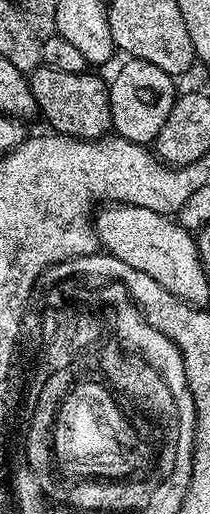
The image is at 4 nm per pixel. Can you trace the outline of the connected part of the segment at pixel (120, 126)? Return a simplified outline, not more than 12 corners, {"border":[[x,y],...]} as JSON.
{"border":[[129,58],[108,88],[112,131],[155,144],[178,88]]}

